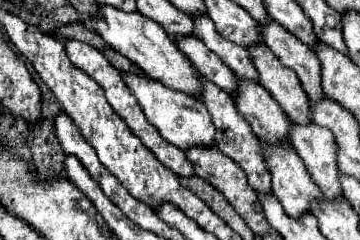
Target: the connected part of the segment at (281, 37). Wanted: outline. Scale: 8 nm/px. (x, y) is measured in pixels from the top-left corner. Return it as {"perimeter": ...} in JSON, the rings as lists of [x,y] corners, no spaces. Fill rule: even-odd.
{"perimeter":[[[273,19],[269,23],[259,23],[259,29],[261,29],[261,39],[275,53],[275,57],[285,67],[297,73],[305,93],[309,97],[323,97],[319,79],[321,67],[317,65],[317,57],[313,57],[313,51]]]}

